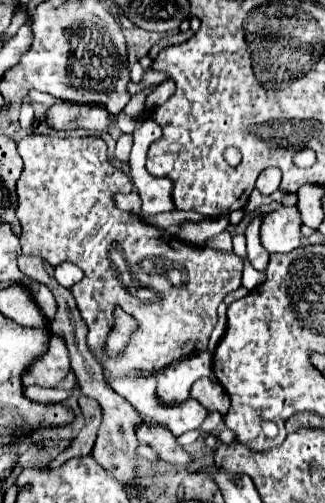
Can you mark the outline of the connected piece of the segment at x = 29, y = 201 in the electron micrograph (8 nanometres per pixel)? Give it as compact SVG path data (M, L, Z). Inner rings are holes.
M30 135L18 143L18 153L24 161L24 171L16 185L16 215L22 223L22 253L42 257L54 267L62 261L72 261L84 271L84 279L72 287L72 295L78 303L82 319L90 329L90 351L110 373L110 377L122 375L130 369L156 373L172 361L178 361L190 353L206 351L210 333L218 321L218 305L230 291L236 291L240 287L244 259L238 257L234 251L222 253L210 247L186 245L178 237L164 233L164 229L144 223L138 215L116 209L112 203L112 195L130 191L132 181L120 167L110 161L108 145L100 137ZM116 305L122 305L126 313L136 317L140 327L132 335L132 341L118 357L118 361L112 361L102 353L102 345L112 329L112 311Z

